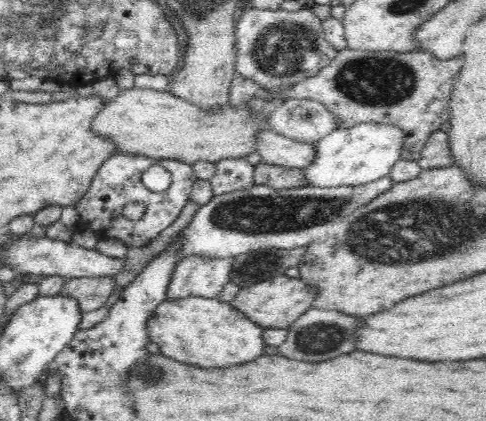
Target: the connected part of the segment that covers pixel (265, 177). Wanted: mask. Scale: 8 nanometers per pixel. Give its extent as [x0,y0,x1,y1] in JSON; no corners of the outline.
[254,162,311,190]

